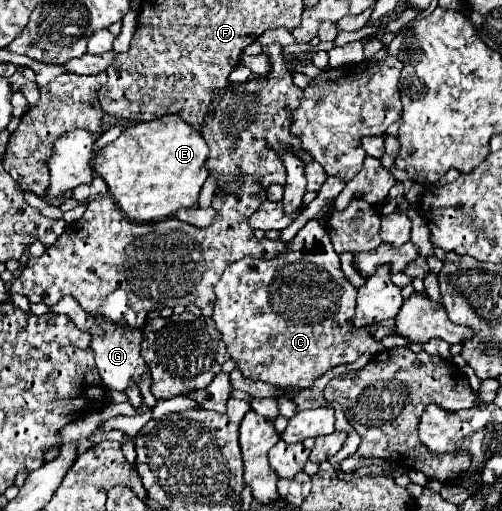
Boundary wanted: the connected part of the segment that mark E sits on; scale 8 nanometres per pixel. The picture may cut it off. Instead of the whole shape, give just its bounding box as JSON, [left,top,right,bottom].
[93,114,209,222]

